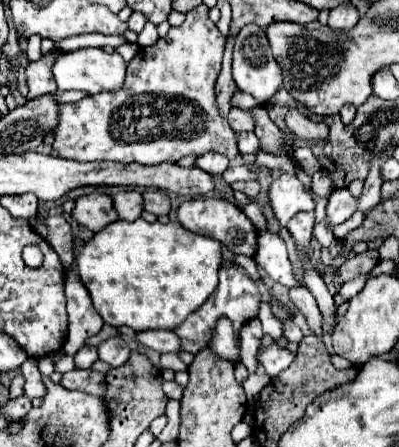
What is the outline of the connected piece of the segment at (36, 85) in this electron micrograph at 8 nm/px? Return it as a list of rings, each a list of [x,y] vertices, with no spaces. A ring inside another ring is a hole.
[[[54,51],[52,55],[46,55],[36,63],[28,63],[28,95],[26,95],[28,101],[56,91],[56,81],[50,71],[56,57],[58,53]]]

